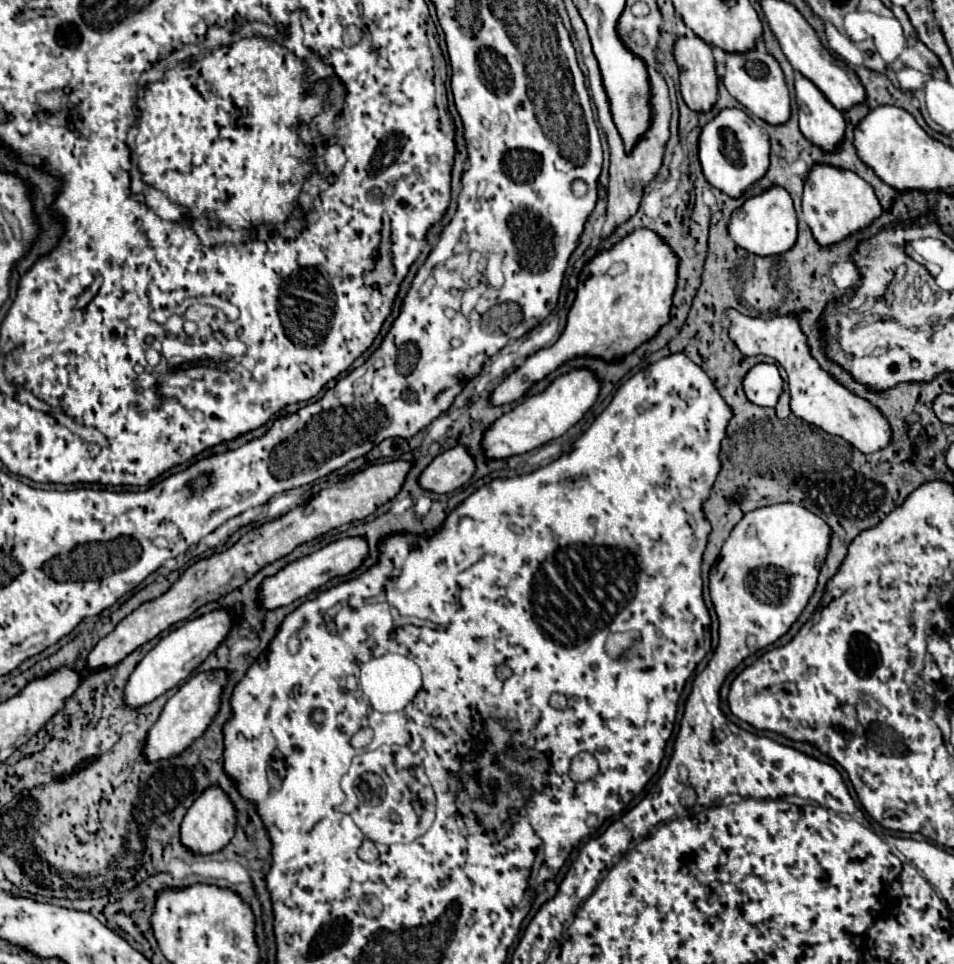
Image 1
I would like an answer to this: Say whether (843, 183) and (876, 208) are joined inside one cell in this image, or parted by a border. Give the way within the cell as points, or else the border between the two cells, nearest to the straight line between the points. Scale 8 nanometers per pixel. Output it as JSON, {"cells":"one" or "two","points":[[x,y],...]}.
{"cells":"one","points":[[855,205]]}

